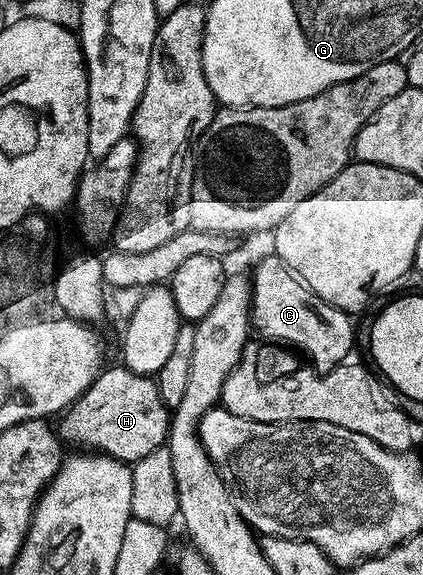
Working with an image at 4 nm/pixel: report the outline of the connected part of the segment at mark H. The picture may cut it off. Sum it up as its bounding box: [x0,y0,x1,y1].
[58,365,170,465]

